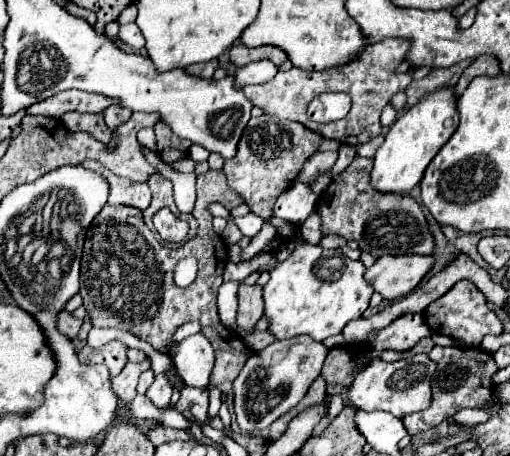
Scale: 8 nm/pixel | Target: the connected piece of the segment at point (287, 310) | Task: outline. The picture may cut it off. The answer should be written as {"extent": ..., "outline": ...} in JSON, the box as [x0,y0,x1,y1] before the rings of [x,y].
{"extent":[264,241,374,341],"outline":[[[298,241],[292,255],[270,271],[270,281],[264,287],[264,315],[270,319],[270,331],[278,339],[310,335],[314,341],[324,341],[328,335],[342,333],[348,321],[362,317],[374,293],[372,285],[364,279],[364,271],[366,267],[362,261],[348,259],[340,249],[322,249]]]}

